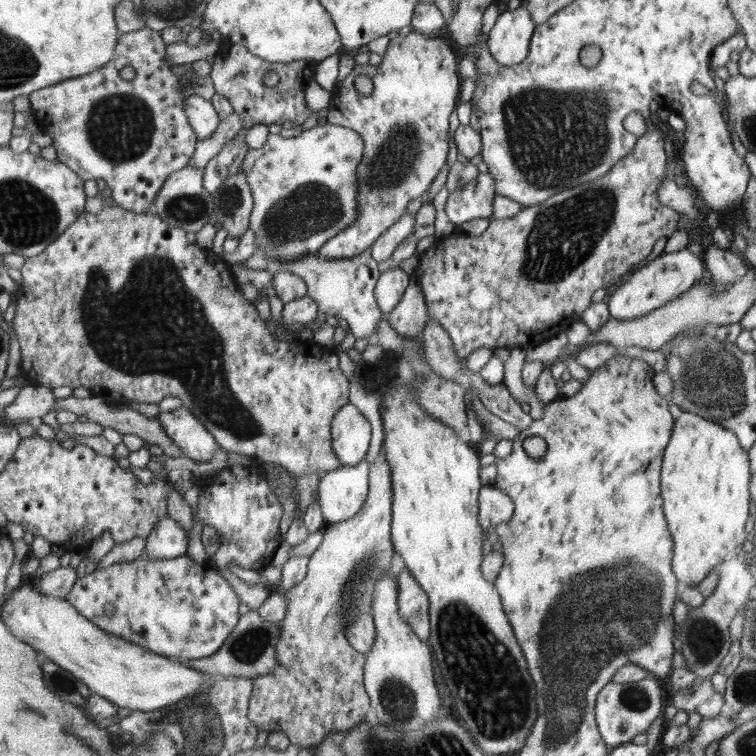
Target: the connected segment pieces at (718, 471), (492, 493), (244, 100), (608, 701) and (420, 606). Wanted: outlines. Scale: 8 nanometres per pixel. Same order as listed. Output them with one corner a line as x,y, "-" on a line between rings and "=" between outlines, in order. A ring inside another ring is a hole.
676,411
669,443
662,462
662,498
664,498
664,518
674,541
672,572
678,578
679,587
697,586
710,571
735,554
742,543
749,538
744,530
748,519
751,500
749,481
751,480
750,458
732,430
704,420
692,412
=
493,485
482,486
481,514
478,514
482,527
505,523
512,518
515,509
515,503
505,491
=
225,43
214,57
211,65
210,80
216,93
222,94
230,101
233,110
242,116
242,126
248,130
255,124
283,124
286,120
298,125
312,114
306,108
304,88
312,78
312,64
308,60
290,62
288,64
268,62
258,55
252,54
240,43
-
273,70
279,75
276,86
270,88
263,83
266,72
=
653,677
638,682
610,681
597,696
596,718
601,738
612,749
628,743
634,736
648,731
652,722
663,713
663,706
662,687
=
406,568
397,574
396,582
398,582
398,611
418,638
429,641
432,628
429,595

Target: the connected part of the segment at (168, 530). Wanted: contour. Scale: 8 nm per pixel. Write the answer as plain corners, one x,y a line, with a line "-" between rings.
166,513
158,519
153,532
146,538
144,552
150,559
172,559
187,554
188,542
188,531

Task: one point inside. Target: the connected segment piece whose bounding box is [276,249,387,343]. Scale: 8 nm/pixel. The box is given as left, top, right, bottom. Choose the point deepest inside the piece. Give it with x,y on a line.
345,288

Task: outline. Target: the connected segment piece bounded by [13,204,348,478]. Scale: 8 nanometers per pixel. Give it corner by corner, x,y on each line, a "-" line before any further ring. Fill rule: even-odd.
104,205
100,214
84,211
69,229
54,241
43,253
26,258
21,267
21,285
15,292
17,306
13,319
15,335
19,338
22,352
22,375
29,384
48,387
70,386
78,388
84,386
91,391
91,396
103,399
123,400
125,405
159,404
162,399
171,396
180,398
184,406
210,430
228,452
242,452
251,456
253,460
274,462
286,469
293,476
314,473
318,471
320,478
330,470
342,467
342,462
334,454
332,428
334,415
338,409
348,405
348,378
338,368
338,356
320,352
314,341
306,343
306,358
272,358
272,356
286,356
288,350
280,348
278,338
266,328
264,320
258,316
258,310
242,296
238,286
234,284
234,268
228,268
219,256
206,252
186,240
187,232
166,223
164,219
151,212
135,213
119,205

